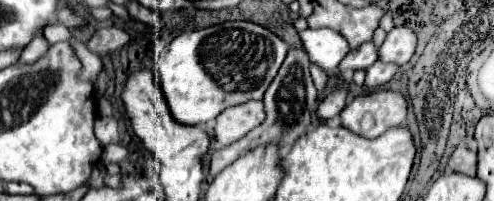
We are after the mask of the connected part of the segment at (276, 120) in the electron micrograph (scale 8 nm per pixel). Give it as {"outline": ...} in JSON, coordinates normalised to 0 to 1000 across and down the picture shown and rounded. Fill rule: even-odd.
{"outline":[[[603,224],[591,234],[563,353],[563,373],[555,383],[555,403],[547,413],[538,473],[534,473],[534,532],[538,532],[538,602],[518,632],[514,652],[506,652],[498,682],[490,682],[482,711],[470,711],[462,731],[437,741],[429,761],[429,801],[425,801],[425,851],[429,871],[441,871],[457,821],[466,821],[474,791],[482,791],[486,771],[494,771],[498,751],[522,731],[522,721],[543,721],[543,711],[563,711],[571,731],[571,761],[583,761],[591,741],[591,721],[607,692],[607,672],[615,662],[615,642],[628,622],[632,602],[632,542],[640,512],[640,443],[628,383],[628,303],[619,254]]]}

